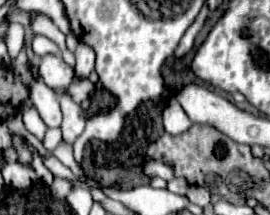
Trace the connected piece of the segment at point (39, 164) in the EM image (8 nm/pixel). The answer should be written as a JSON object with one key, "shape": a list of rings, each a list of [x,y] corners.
{"shape":[[[25,142],[24,146],[32,152],[31,166],[34,169],[38,179],[46,186],[50,187],[54,181],[53,174],[45,167],[41,156],[29,142]]]}

